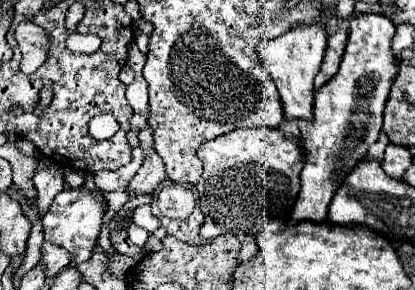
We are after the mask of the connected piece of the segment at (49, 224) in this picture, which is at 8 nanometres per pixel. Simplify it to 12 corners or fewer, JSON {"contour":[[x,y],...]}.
{"contour":[[86,186],[58,192],[42,218],[44,238],[92,254],[106,206]]}

